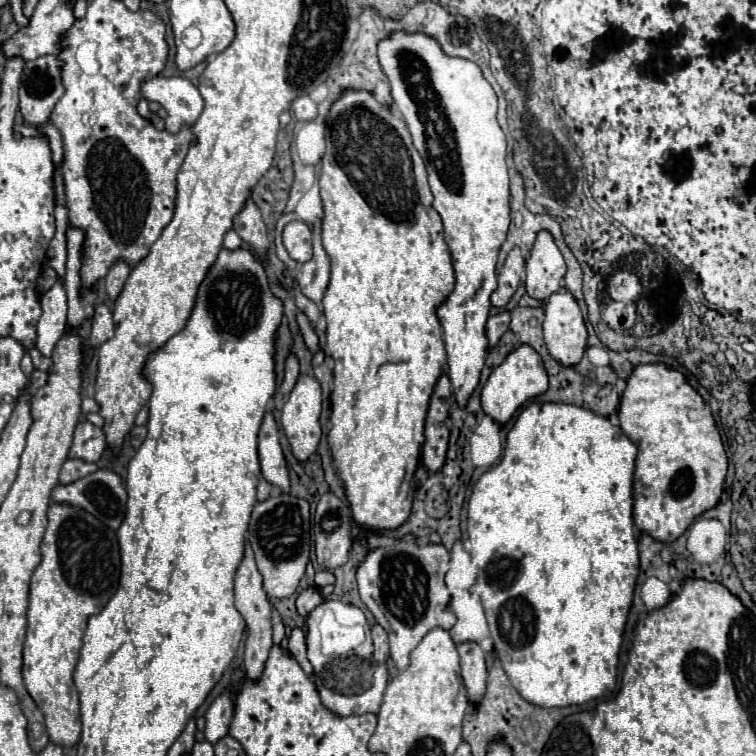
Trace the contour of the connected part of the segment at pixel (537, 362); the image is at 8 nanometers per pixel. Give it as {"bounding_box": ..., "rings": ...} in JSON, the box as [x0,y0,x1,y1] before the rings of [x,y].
{"bounding_box":[482,347,548,423],"rings":[[[518,347],[514,349],[494,371],[490,373],[484,389],[482,389],[482,409],[488,417],[492,417],[498,423],[508,423],[512,415],[532,397],[544,393],[548,387],[548,375],[542,367],[542,357],[532,347]]]}

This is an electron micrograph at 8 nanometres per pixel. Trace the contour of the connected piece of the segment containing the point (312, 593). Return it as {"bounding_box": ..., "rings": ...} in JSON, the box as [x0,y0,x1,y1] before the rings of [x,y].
{"bounding_box":[296,587,326,617],"rings":[[[308,587],[308,589],[304,589],[304,591],[298,595],[298,599],[296,599],[298,615],[306,617],[316,605],[320,605],[320,603],[324,603],[324,601],[326,601],[324,595],[322,595],[316,587]]]}

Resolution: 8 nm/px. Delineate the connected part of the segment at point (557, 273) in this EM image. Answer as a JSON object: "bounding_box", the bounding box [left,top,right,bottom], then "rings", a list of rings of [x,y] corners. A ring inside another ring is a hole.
{"bounding_box":[526,231,566,299],"rings":[[[540,231],[526,259],[526,291],[534,299],[548,299],[562,287],[566,263],[552,235]]]}

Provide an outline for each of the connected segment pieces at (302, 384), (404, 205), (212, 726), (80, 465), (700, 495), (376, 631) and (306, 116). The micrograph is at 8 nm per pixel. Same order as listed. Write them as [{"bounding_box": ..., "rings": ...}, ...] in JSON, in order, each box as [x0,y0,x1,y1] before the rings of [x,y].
[{"bounding_box":[282,375,322,463],"rings":[[[300,375],[296,387],[290,393],[290,399],[282,407],[282,427],[292,445],[292,453],[300,463],[306,463],[310,455],[316,455],[322,427],[322,393],[320,383],[310,375]]]},{"bounding_box":[320,89,454,529],"rings":[[[346,89],[330,107],[328,119],[326,119],[326,153],[320,159],[320,199],[324,207],[322,217],[322,245],[332,261],[332,277],[330,285],[326,289],[326,295],[322,299],[324,305],[324,317],[328,321],[326,337],[328,337],[328,351],[334,359],[334,391],[332,391],[332,431],[328,433],[328,445],[332,451],[334,467],[338,467],[340,479],[346,487],[346,497],[350,501],[352,517],[360,525],[372,527],[372,529],[396,529],[400,527],[412,509],[412,477],[416,473],[420,451],[424,443],[424,419],[428,411],[428,401],[434,391],[434,385],[442,373],[442,365],[446,361],[444,351],[444,339],[442,339],[442,325],[436,317],[436,307],[452,293],[454,289],[454,269],[452,269],[452,257],[450,249],[444,241],[444,229],[440,215],[432,209],[432,193],[426,179],[426,167],[412,145],[408,127],[404,119],[396,117],[390,107],[384,107],[370,91],[358,91],[358,89]]]},{"bounding_box":[204,693,234,743],"rings":[[[224,693],[218,699],[214,699],[210,709],[206,711],[204,739],[208,743],[216,743],[218,739],[222,739],[228,733],[228,727],[232,721],[232,711],[234,711],[234,705],[230,699],[230,693]]]},{"bounding_box":[60,457,98,483],"rings":[[[68,457],[68,461],[62,465],[62,471],[60,471],[60,481],[62,483],[72,483],[88,473],[94,473],[98,469],[96,463],[86,463],[82,459],[76,459],[76,457]]]},{"bounding_box":[618,363,728,541],"rings":[[[666,363],[638,365],[634,367],[632,375],[626,381],[626,389],[622,393],[618,407],[618,417],[620,417],[620,429],[638,447],[634,485],[632,485],[634,523],[638,529],[650,533],[650,537],[654,537],[656,541],[678,539],[700,513],[712,509],[720,501],[728,459],[714,417],[702,415],[698,411],[704,409],[704,405],[706,405],[704,399],[688,383],[688,377],[668,367]]]},{"bounding_box":[372,623,388,661],"rings":[[[376,623],[372,627],[372,637],[374,637],[374,659],[376,661],[386,661],[388,659],[388,635],[386,631]]]},{"bounding_box":[292,95,318,121],"rings":[[[302,95],[292,101],[292,113],[298,121],[310,121],[316,117],[318,111],[316,111],[316,103],[308,95]]]}]

